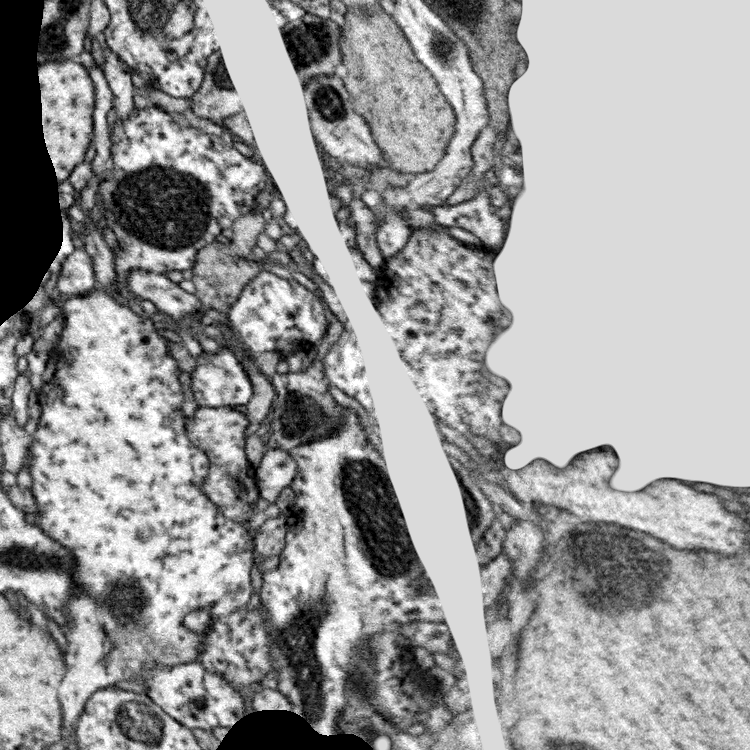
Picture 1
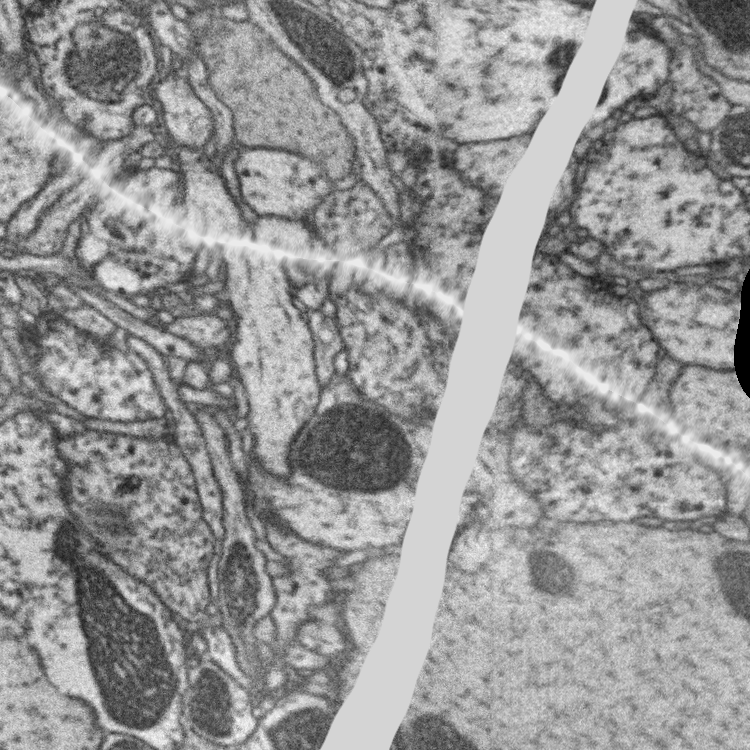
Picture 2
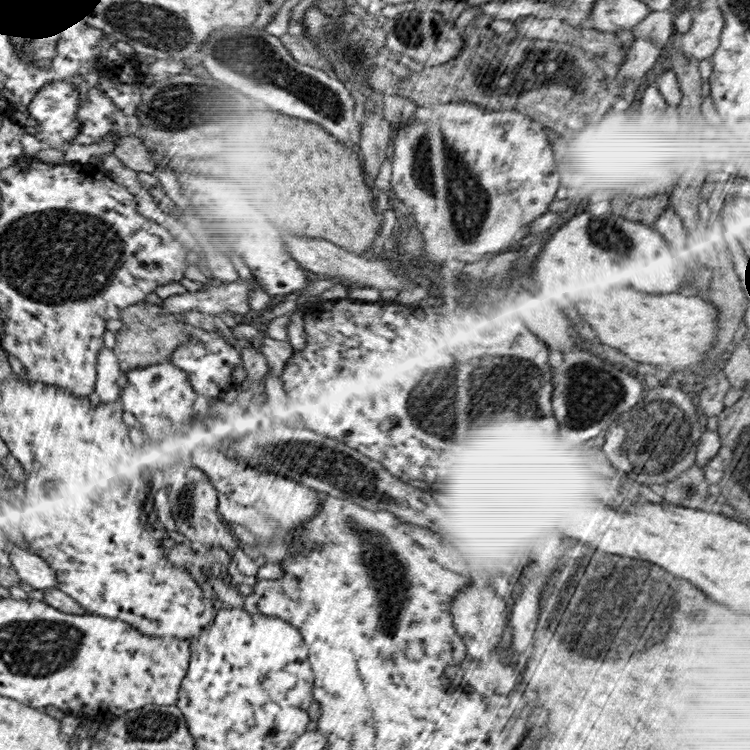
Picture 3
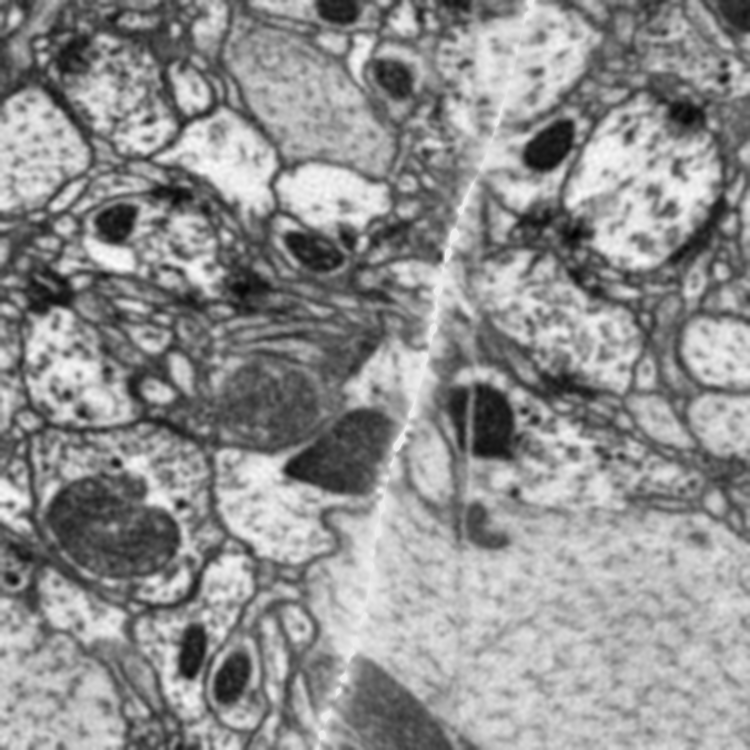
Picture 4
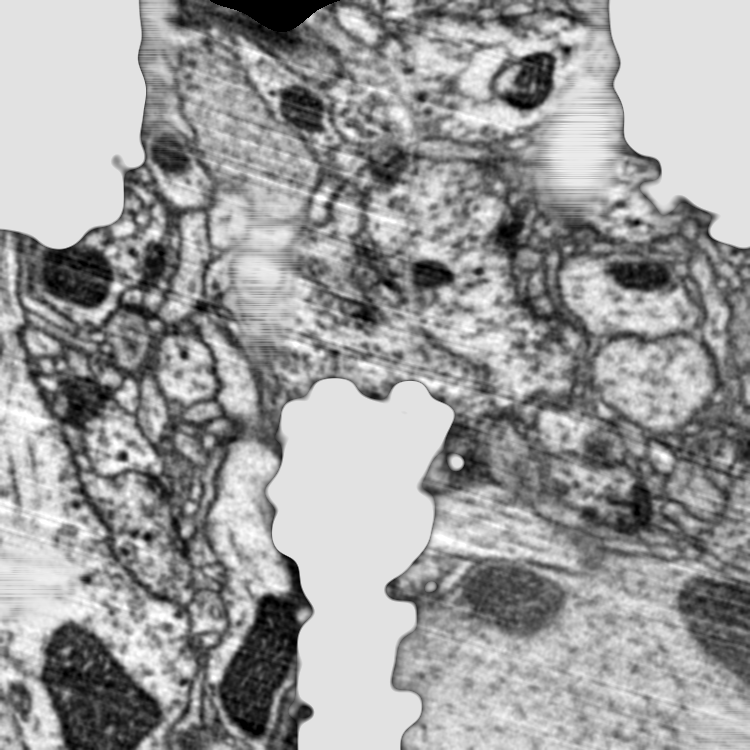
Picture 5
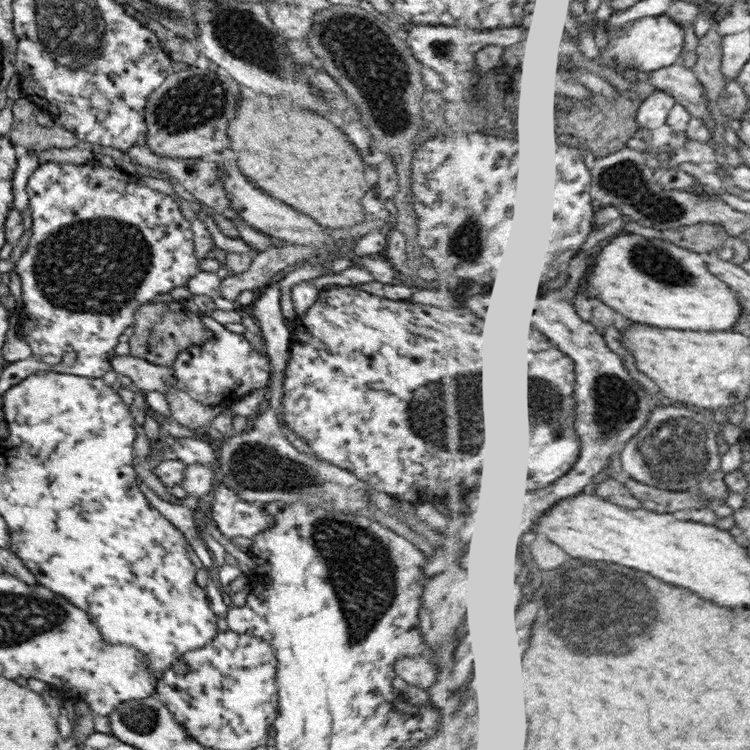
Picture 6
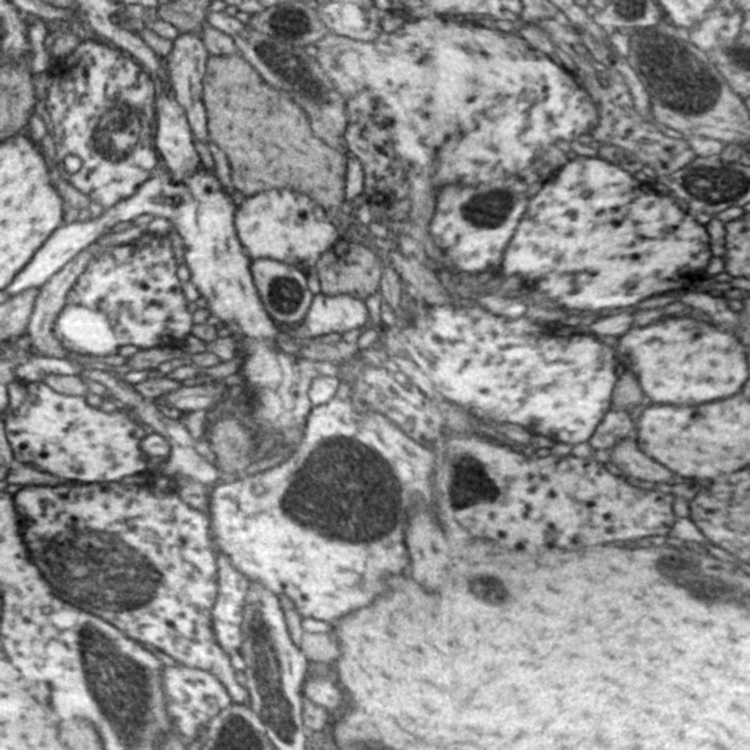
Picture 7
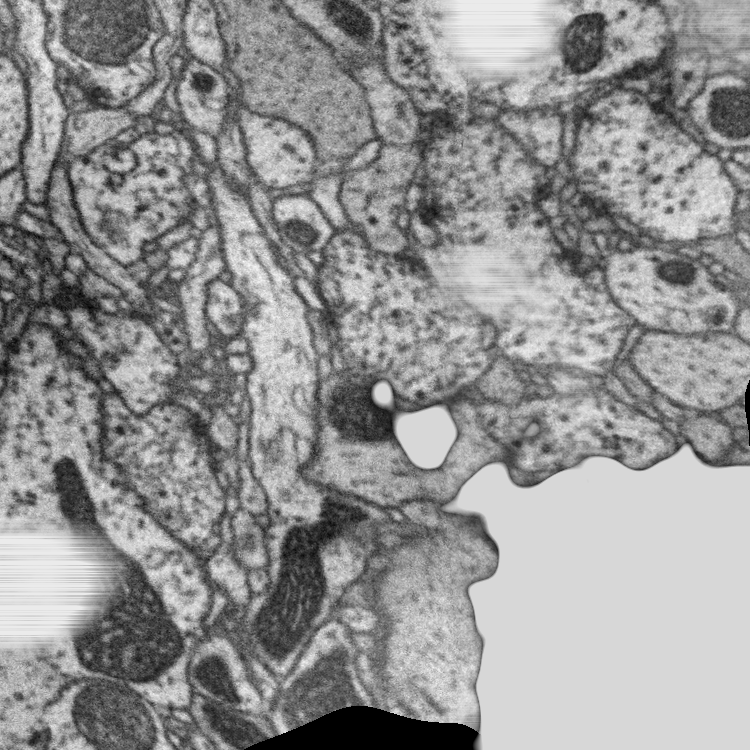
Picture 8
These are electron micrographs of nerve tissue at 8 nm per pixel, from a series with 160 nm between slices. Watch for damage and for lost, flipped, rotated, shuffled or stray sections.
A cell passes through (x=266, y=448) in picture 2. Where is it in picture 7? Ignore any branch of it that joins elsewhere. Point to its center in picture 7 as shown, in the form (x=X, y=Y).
(x=279, y=382)

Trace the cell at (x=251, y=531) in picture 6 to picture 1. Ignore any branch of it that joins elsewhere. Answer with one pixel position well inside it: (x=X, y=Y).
(x=275, y=470)

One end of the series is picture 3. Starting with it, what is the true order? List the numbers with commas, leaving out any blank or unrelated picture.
3, 6, 1, 5, 8, 2, 7, 4

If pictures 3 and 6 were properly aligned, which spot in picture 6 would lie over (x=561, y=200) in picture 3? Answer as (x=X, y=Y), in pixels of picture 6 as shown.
(x=599, y=218)

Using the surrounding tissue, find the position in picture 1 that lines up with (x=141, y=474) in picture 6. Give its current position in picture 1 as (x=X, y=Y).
(x=197, y=419)

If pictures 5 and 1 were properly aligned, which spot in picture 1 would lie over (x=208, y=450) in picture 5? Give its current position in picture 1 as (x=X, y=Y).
(x=297, y=387)

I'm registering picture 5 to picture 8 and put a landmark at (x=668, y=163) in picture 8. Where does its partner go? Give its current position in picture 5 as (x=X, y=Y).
(x=627, y=182)

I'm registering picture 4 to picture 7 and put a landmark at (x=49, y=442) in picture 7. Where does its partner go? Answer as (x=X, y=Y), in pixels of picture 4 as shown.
(x=71, y=378)

